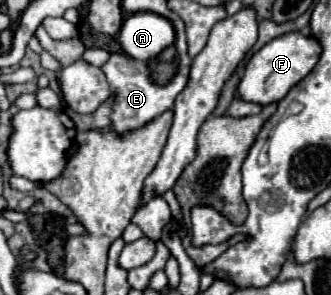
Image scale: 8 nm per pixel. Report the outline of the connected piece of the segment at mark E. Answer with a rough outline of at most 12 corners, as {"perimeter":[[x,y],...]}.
{"perimeter":[[180,31],[178,75],[156,85],[138,65],[104,65],[114,101],[110,125],[120,137],[164,111],[186,87],[192,59]]}

